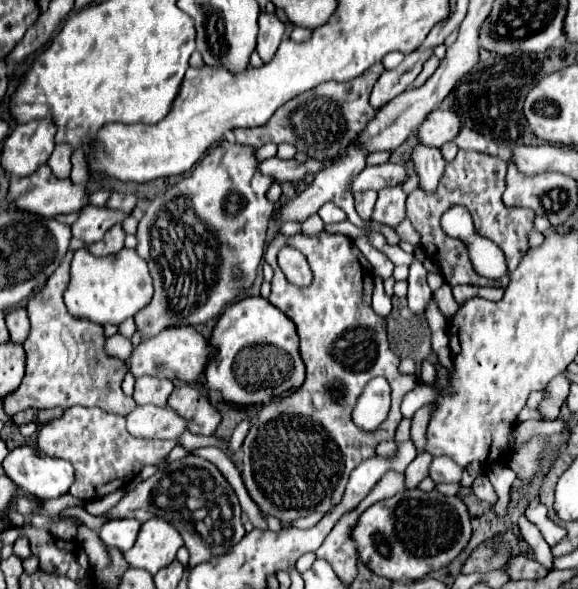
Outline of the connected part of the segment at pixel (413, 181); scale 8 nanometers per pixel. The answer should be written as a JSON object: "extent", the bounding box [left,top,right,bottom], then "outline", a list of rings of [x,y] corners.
{"extent":[403,160,419,194],"outline":[[[408,160],[405,165],[407,166],[407,172],[409,174],[409,178],[407,179],[407,182],[403,184],[403,190],[407,192],[407,194],[410,194],[415,190],[415,188],[418,187],[419,184],[419,177],[417,176],[417,173],[415,172],[415,168],[413,167],[414,164],[412,160]]]}

